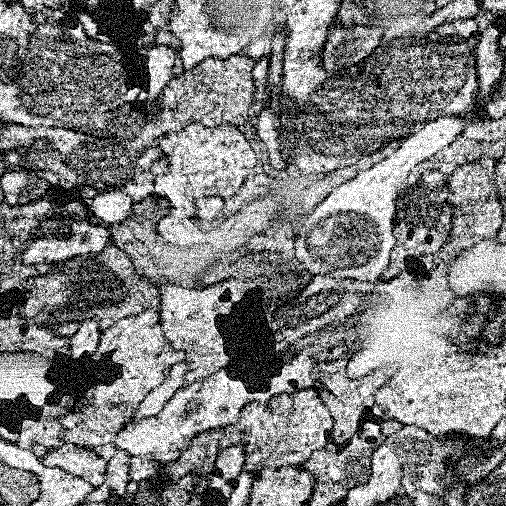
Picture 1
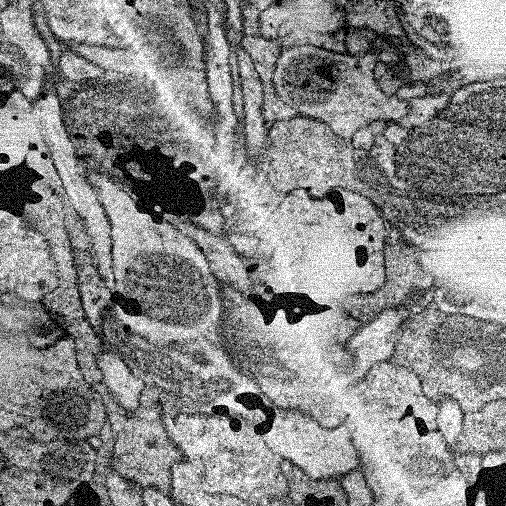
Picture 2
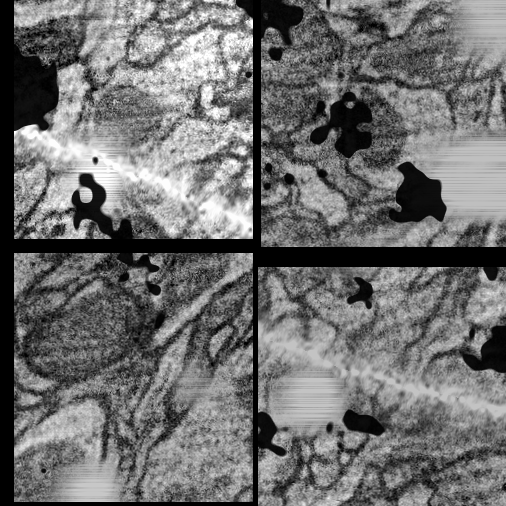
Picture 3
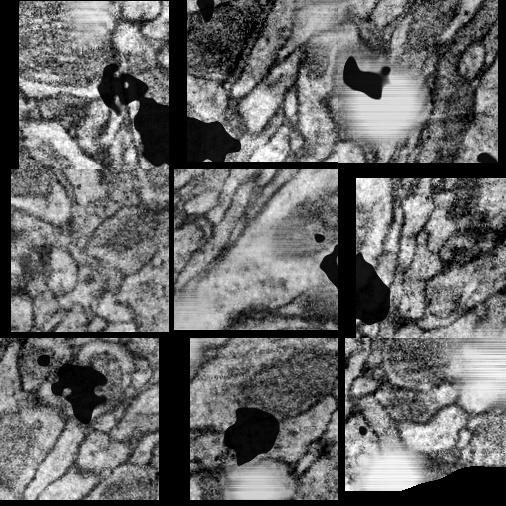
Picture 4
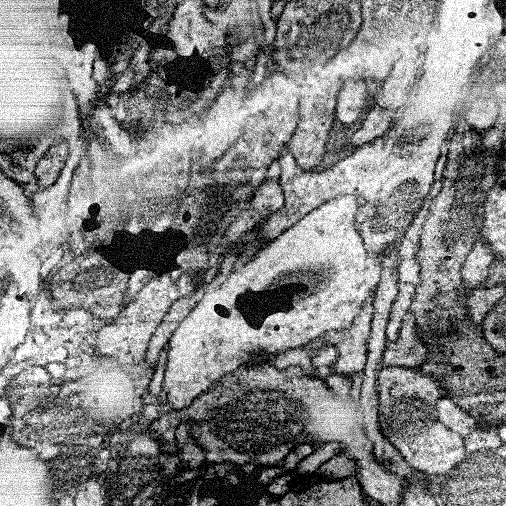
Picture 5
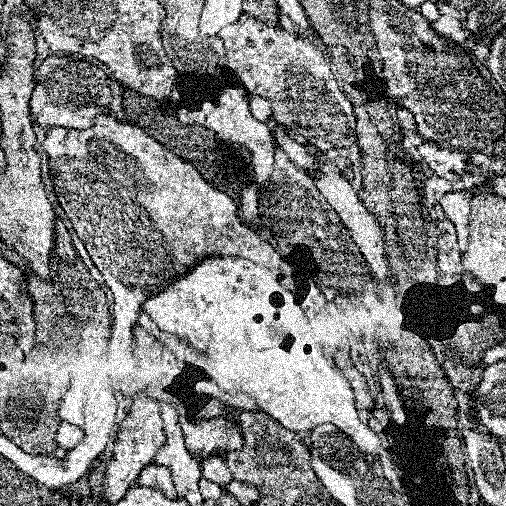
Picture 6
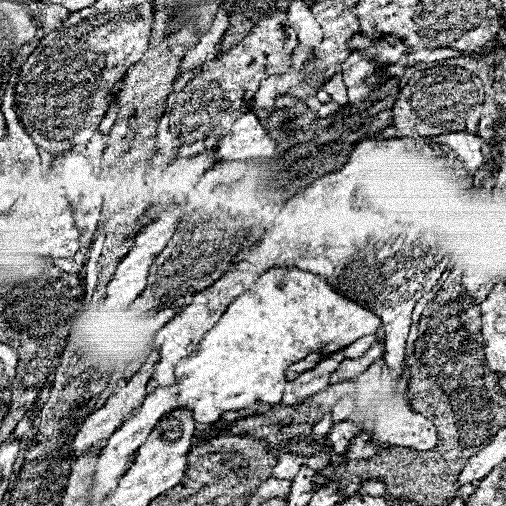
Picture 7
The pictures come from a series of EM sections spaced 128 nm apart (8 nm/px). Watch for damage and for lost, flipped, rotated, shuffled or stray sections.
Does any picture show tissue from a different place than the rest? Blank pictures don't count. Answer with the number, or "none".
none

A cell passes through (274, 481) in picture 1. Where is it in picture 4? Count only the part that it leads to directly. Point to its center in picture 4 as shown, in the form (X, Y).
(289, 441)

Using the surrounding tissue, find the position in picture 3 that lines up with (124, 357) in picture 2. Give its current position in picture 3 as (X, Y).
(74, 57)

